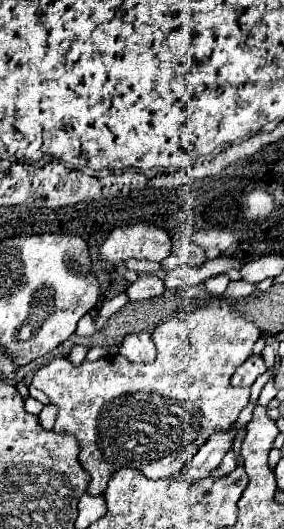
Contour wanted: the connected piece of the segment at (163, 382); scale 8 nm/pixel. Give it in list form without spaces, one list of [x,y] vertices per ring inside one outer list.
[[[232,281],[222,299],[184,309],[176,317],[162,323],[152,333],[158,352],[152,363],[136,365],[122,355],[108,355],[94,363],[84,361],[80,365],[72,365],[66,357],[60,357],[42,365],[34,373],[32,385],[44,391],[48,399],[58,405],[54,429],[72,433],[80,443],[78,459],[84,471],[90,475],[86,493],[102,495],[108,477],[122,467],[138,469],[150,479],[170,477],[198,453],[200,445],[212,435],[212,431],[230,429],[234,425],[240,411],[250,401],[250,389],[232,387],[230,377],[236,365],[252,355],[252,345],[260,337],[260,329],[236,315],[230,305],[234,305],[238,299],[244,299],[254,289],[256,285],[250,285],[248,281]]]

